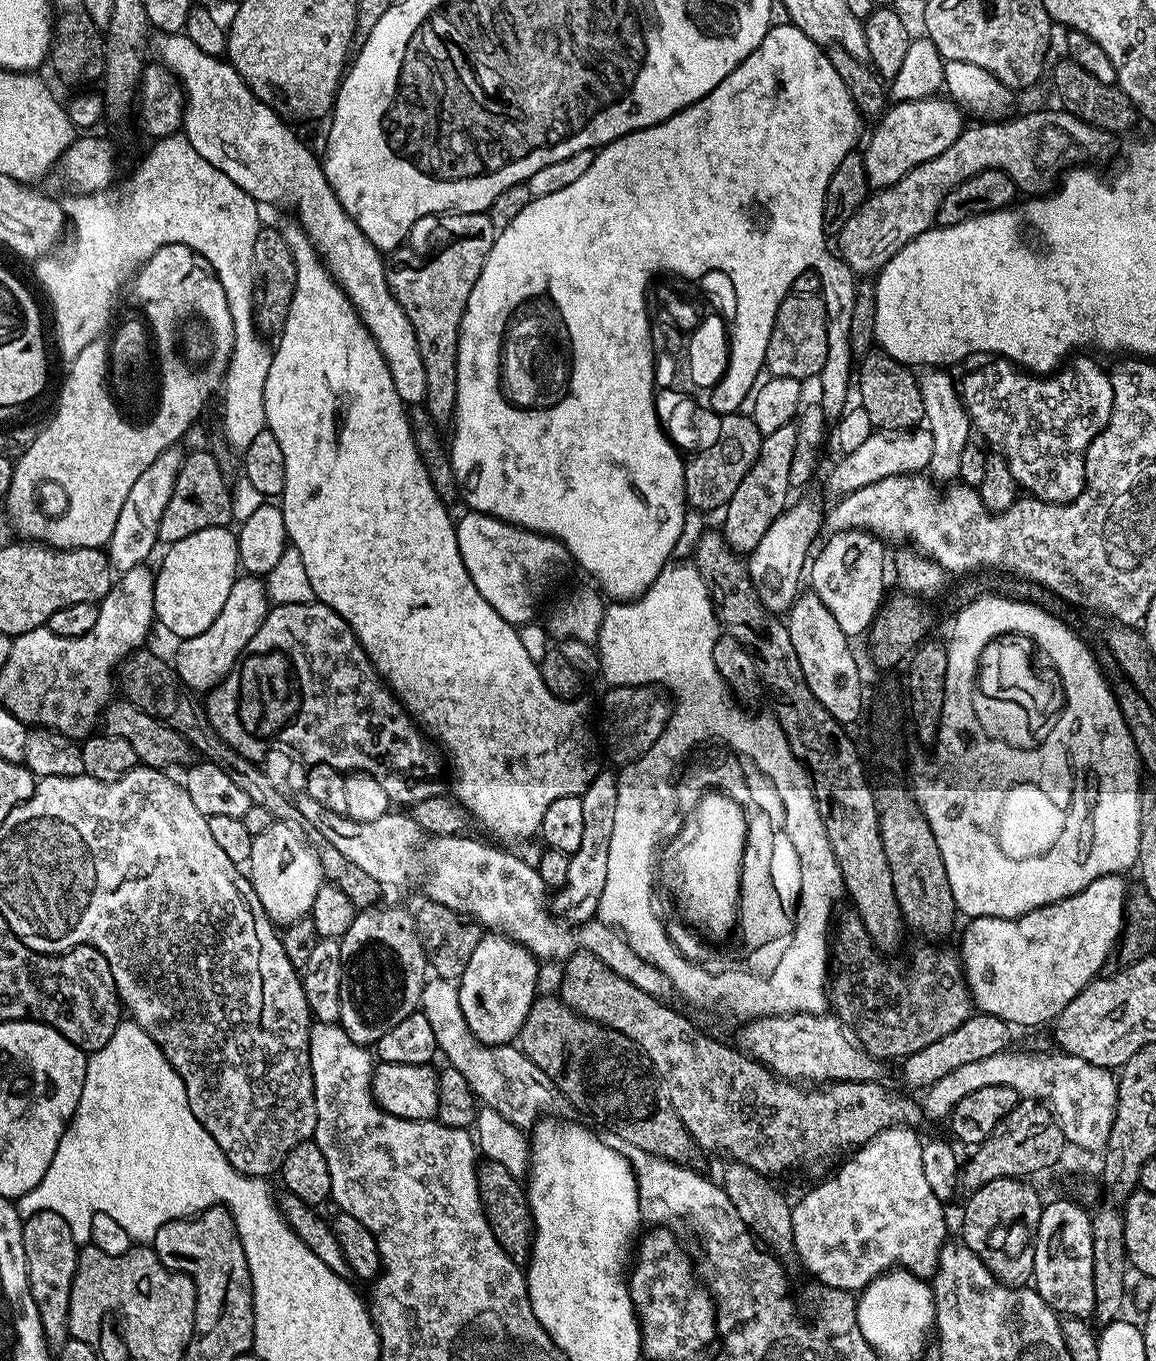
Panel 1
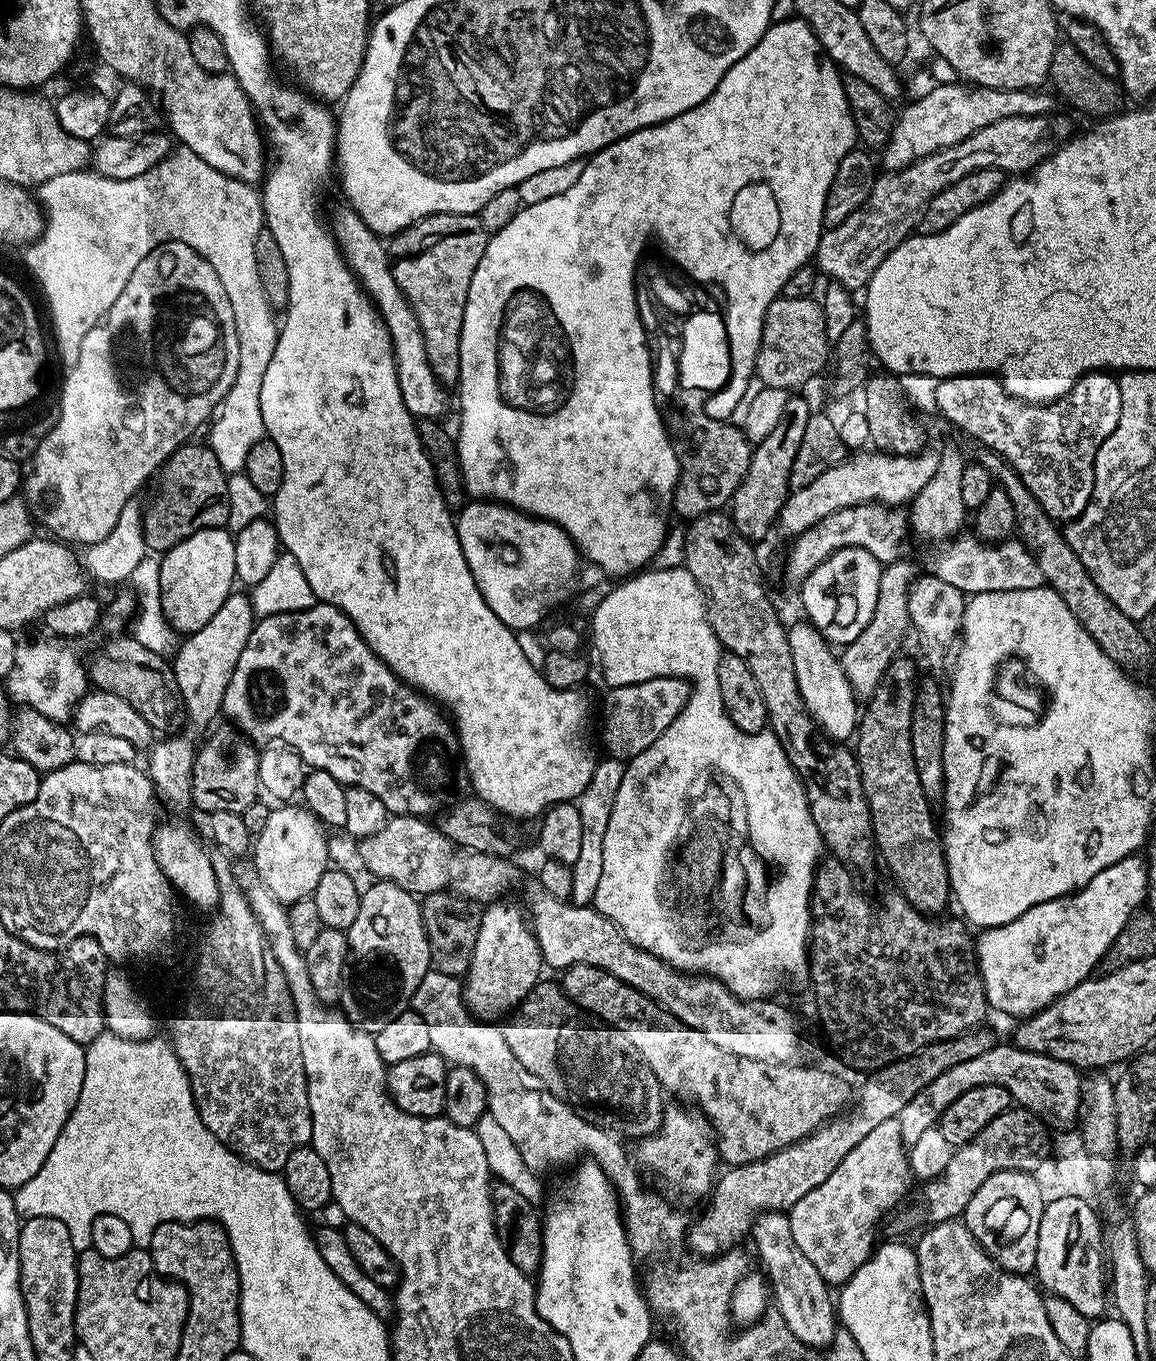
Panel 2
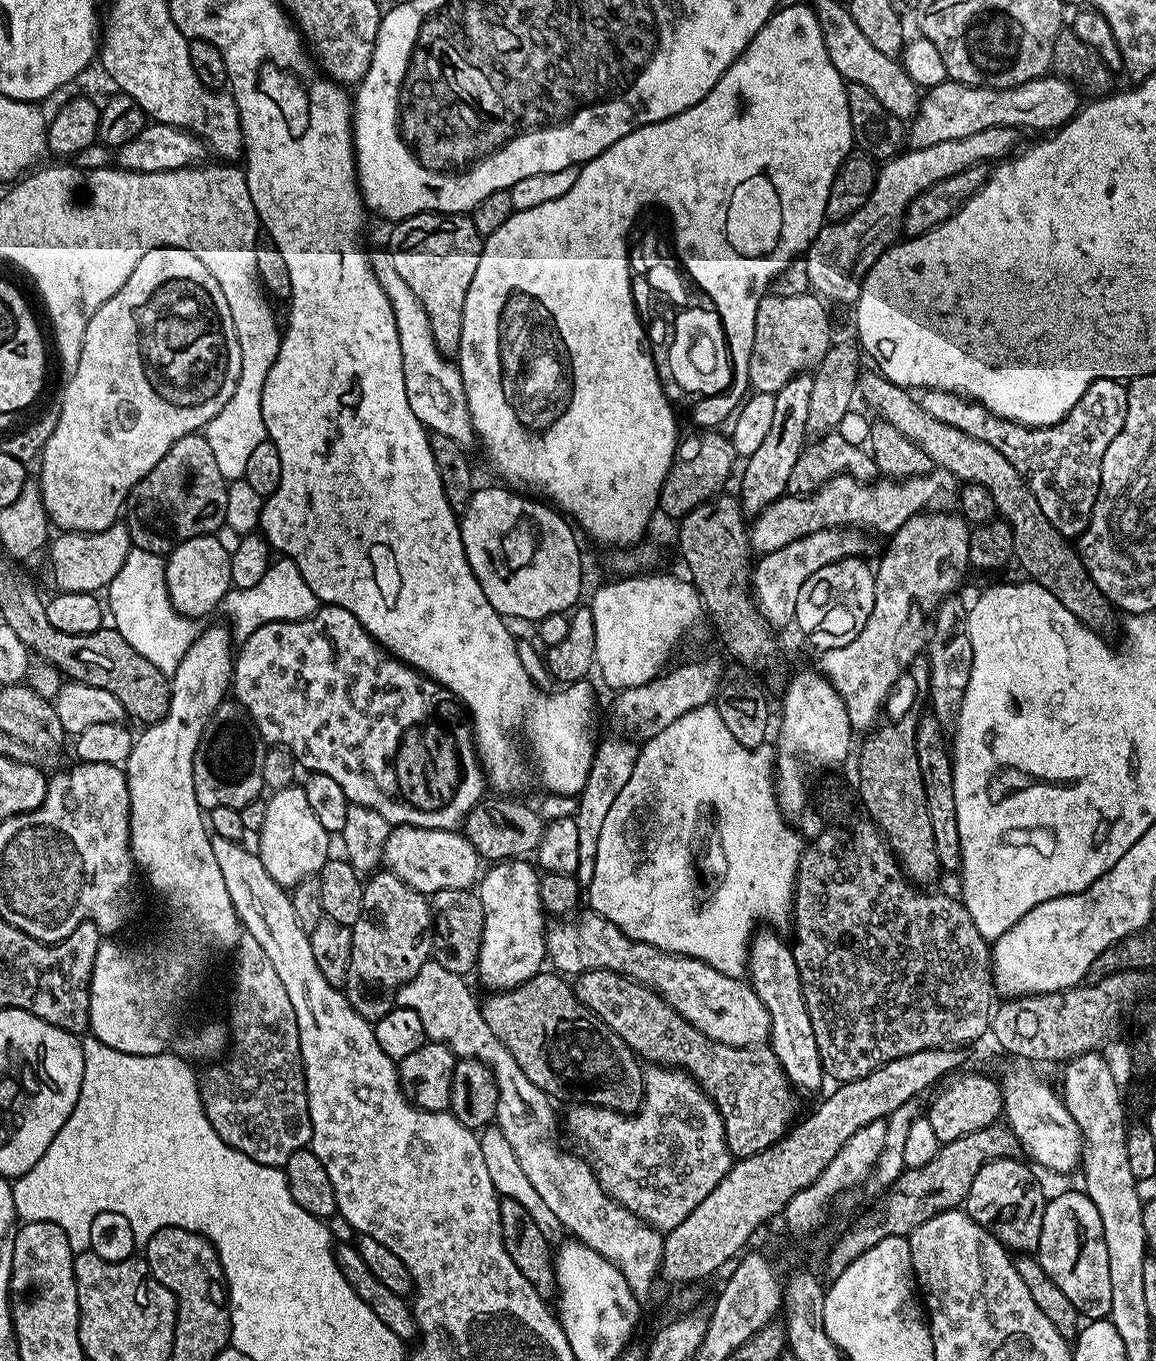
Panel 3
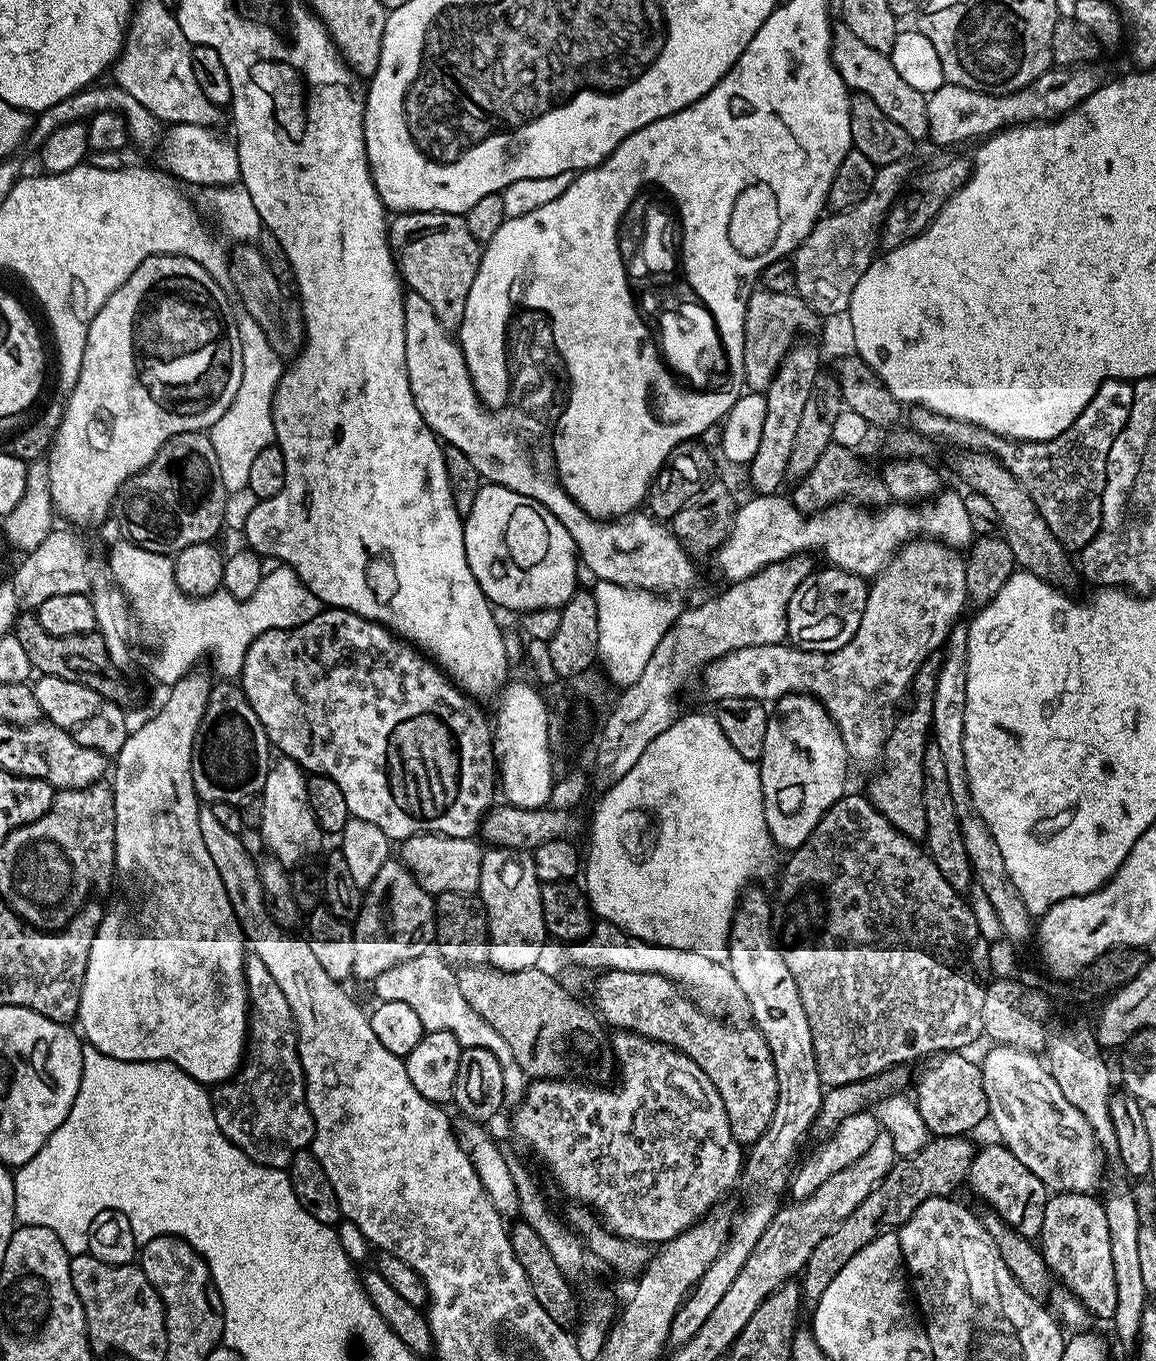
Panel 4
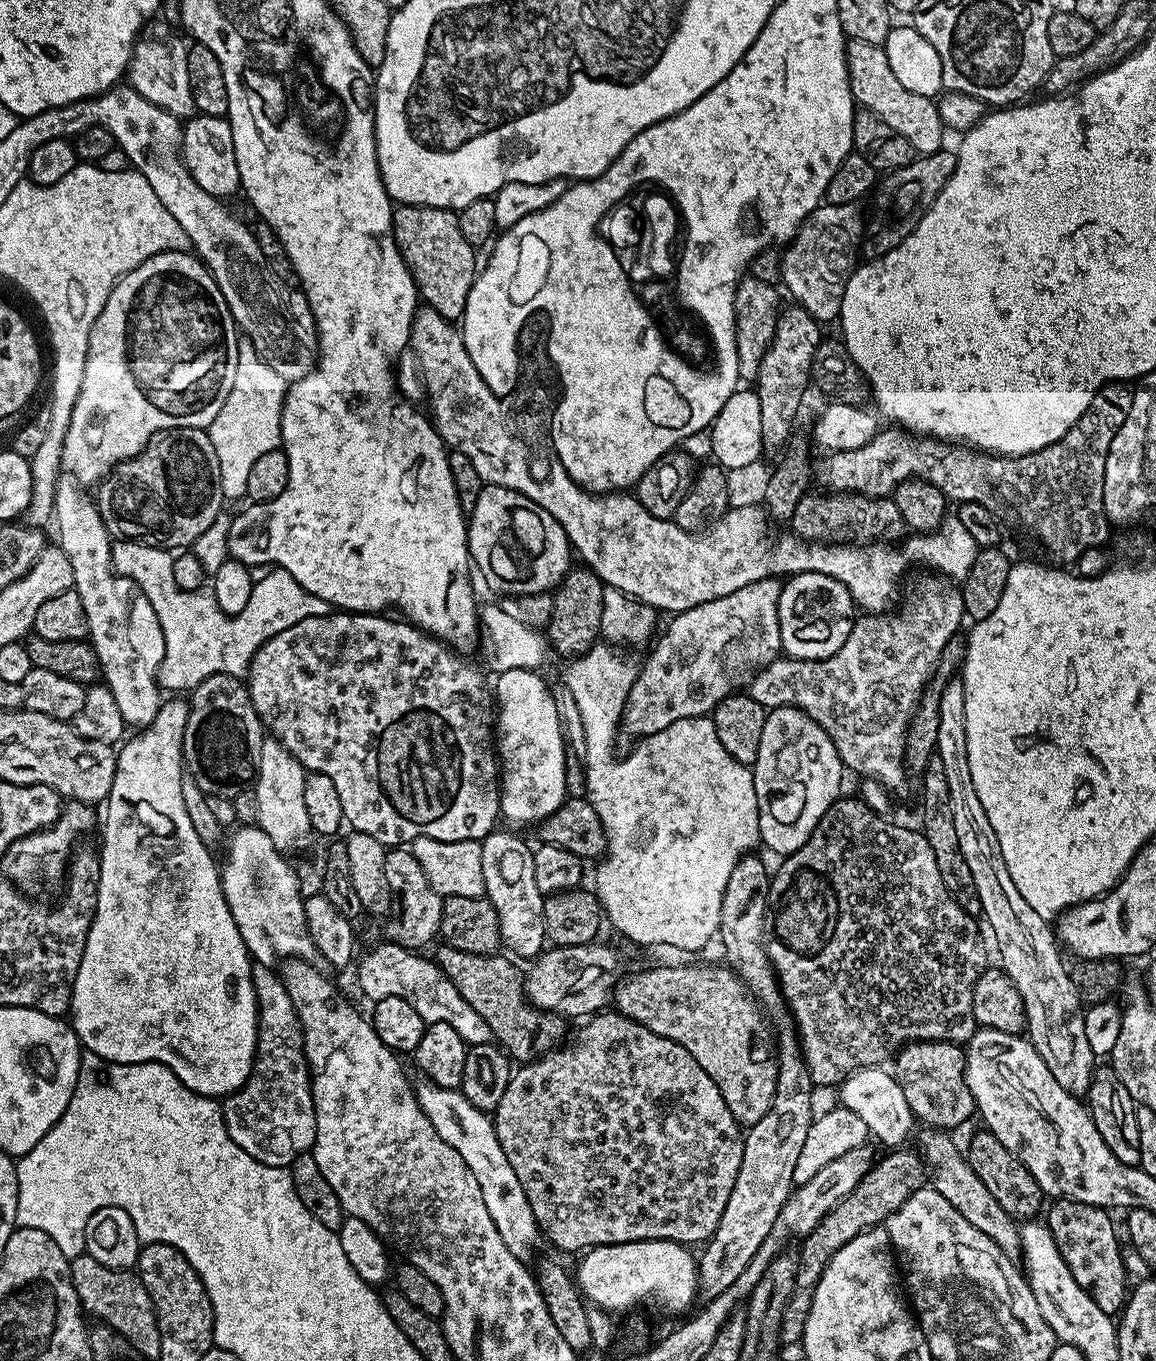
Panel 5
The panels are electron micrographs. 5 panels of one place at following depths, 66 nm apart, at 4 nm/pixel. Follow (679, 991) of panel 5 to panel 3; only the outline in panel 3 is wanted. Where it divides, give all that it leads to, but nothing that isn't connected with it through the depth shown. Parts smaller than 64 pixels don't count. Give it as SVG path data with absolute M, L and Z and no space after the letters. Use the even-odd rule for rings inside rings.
M614 970L581 972L575 977L574 991L578 1002L582 1002L582 1006L586 1006L595 1016L602 1018L602 1022L606 1022L610 1030L617 1032L631 1046L637 1057L645 1061L648 1059L648 1062L656 1066L683 1068L689 1076L693 1076L698 1081L704 1093L712 1099L716 1104L716 1109L722 1114L726 1142L733 1157L743 1158L758 1154L770 1145L778 1143L789 1131L793 1123L792 1115L796 1112L796 1100L792 1097L794 1089L789 1084L784 1067L778 1062L771 1047L735 1048L712 1040L698 1031L690 1022L686 1022L686 1018L682 1018L682 1014L678 1014L678 1010L671 1008L654 990Z

